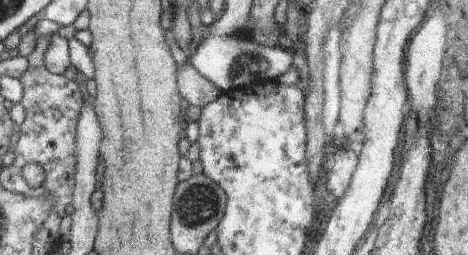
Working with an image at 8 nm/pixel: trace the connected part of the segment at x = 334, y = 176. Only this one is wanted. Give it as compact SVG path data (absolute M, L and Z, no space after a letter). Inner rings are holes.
M340 147L335 149L335 161L329 157L329 171L327 171L327 189L340 200L349 187L358 162L355 147Z

